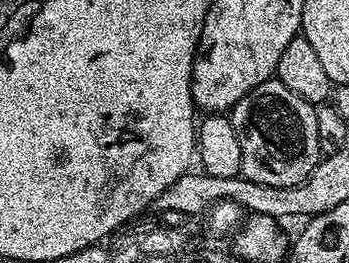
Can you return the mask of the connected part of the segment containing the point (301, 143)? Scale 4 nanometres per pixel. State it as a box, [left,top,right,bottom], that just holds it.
[228,76,323,186]

